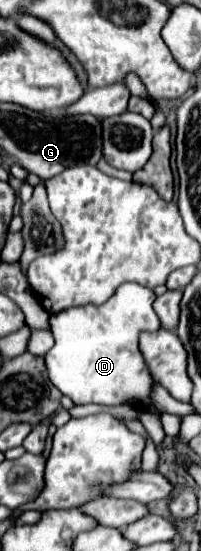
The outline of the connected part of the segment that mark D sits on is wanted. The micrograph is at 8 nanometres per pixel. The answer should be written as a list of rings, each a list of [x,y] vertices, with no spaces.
[[[123,283],[109,301],[99,307],[75,307],[51,315],[55,345],[45,355],[49,381],[75,405],[141,405],[157,413],[149,403],[151,375],[137,347],[143,329],[159,329],[159,317],[153,311],[155,293],[143,285]]]

